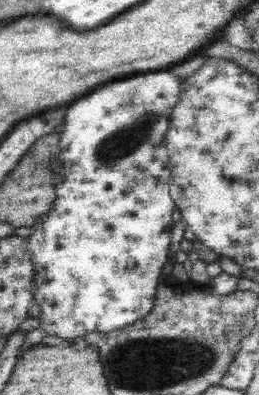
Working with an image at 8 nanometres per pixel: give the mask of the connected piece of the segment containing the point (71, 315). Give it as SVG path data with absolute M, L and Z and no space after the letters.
M165 70L165 72L149 72L149 74L139 74L139 76L131 76L131 78L125 78L125 80L117 80L117 82L109 82L107 86L101 86L101 88L97 88L97 90L93 90L91 94L87 94L87 96L83 96L83 98L79 98L79 100L75 100L65 112L67 112L67 116L65 116L65 124L63 124L63 134L60 136L59 147L56 148L55 155L53 156L52 166L53 169L53 177L55 177L56 182L58 182L55 186L55 202L52 203L51 210L47 211L47 214L43 214L43 216L39 216L39 218L35 218L35 224L31 227L34 229L33 233L27 236L27 252L28 252L28 260L31 260L31 266L35 269L35 274L33 274L33 282L35 287L32 288L32 296L33 302L37 300L37 304L41 306L41 310L43 310L43 314L41 314L41 329L43 332L49 332L49 334L55 334L55 336L59 336L59 338L65 338L65 340L75 340L75 338L79 338L79 336L85 336L89 333L106 333L112 331L113 329L119 329L123 327L128 327L129 325L133 325L135 321L138 321L140 318L146 317L147 313L153 308L155 294L157 294L157 289L161 285L161 270L168 262L169 258L169 244L171 238L171 229L173 228L173 208L175 208L174 200L170 196L170 171L168 170L168 148L166 147L166 135L168 132L168 126L170 124L172 107L175 106L177 102L179 102L179 94L180 87L183 86L184 78L179 78L179 76L175 76L173 72L169 72L169 70Z

